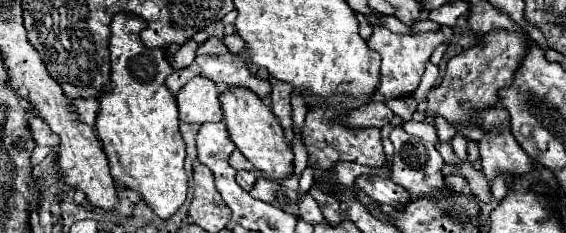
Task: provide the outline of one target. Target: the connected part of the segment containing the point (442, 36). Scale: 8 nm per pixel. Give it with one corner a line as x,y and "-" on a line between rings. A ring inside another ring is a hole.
375,27
371,37
367,39
369,49
377,51
381,55
381,87
379,93
385,97
403,97
411,95
419,81
421,75
425,73
425,65
429,63
431,53
439,45
447,45
453,39
453,29
451,27
439,27
439,31
429,31
429,33
391,33
385,27

